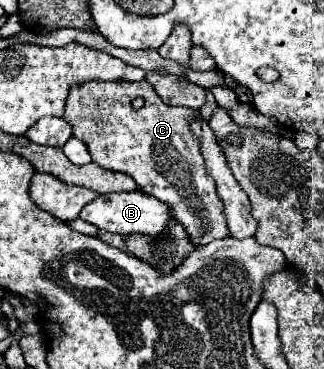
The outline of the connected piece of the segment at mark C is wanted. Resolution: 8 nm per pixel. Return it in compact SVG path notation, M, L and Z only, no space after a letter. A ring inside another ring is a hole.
M140 80L140 82L86 82L78 88L72 88L68 102L66 102L66 112L64 112L64 120L68 124L72 124L72 134L76 138L80 138L82 142L86 142L90 156L98 166L132 176L142 192L152 194L158 200L172 206L172 214L176 216L176 220L186 228L186 232L190 234L194 244L202 246L212 240L226 238L226 236L230 236L230 232L226 228L222 202L216 194L216 184L208 176L208 172L204 168L204 158L200 154L198 140L194 138L194 134L188 128L188 120L192 116L194 116L194 112L190 108L184 110L184 108L166 106L154 94L152 86L146 80ZM138 96L144 98L142 108L132 106L132 100Z

